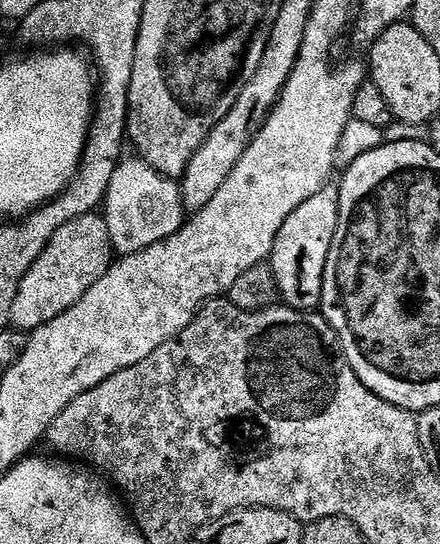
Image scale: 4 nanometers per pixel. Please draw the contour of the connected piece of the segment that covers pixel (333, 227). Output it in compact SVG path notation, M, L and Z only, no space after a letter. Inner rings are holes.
M326 188L303 204L284 224L269 265L275 271L282 301L292 310L315 312L320 309L323 285L327 282L327 265L331 262L331 249L336 249L335 233L340 233L339 198Z

